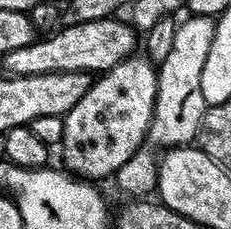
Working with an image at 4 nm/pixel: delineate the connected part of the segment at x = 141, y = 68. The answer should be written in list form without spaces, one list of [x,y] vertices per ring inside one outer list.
[[[132,56],[112,70],[100,73],[89,92],[73,104],[63,119],[64,171],[79,180],[110,179],[144,143],[159,91],[156,63],[147,56]]]

